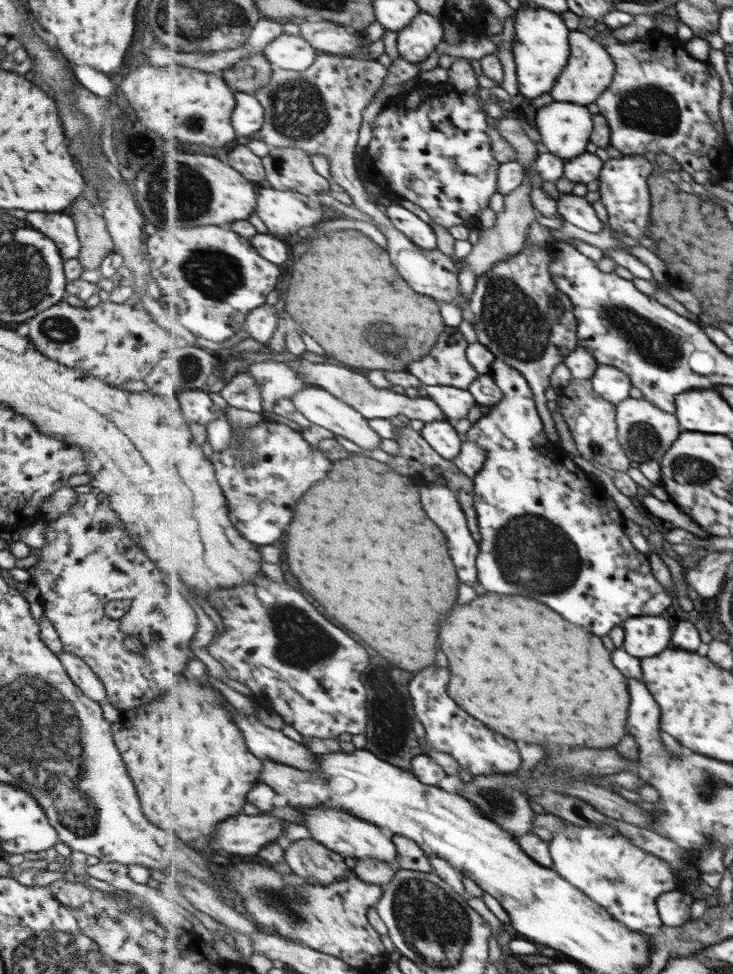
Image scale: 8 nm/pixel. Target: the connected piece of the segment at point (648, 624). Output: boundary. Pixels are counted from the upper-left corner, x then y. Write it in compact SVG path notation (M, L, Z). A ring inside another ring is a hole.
M635 616L627 620L623 625L627 636L625 638L625 650L631 652L633 656L651 658L651 656L657 656L663 650L667 650L669 644L671 644L671 636L673 636L671 622L665 616Z

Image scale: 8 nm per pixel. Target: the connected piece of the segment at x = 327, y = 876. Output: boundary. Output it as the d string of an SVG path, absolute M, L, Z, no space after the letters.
M312 837L287 843L285 856L293 872L311 883L328 885L346 879L351 872L342 854L327 848Z

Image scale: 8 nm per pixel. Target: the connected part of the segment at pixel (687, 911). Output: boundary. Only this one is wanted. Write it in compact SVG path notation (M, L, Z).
M687 889L669 891L657 899L660 917L665 925L683 926L689 922L695 898Z

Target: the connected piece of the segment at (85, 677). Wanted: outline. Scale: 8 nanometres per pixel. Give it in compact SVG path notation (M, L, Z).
M62 649L56 657L63 670L65 670L67 677L85 697L99 704L105 702L106 695L103 685L93 675L89 667L85 665L85 662Z

